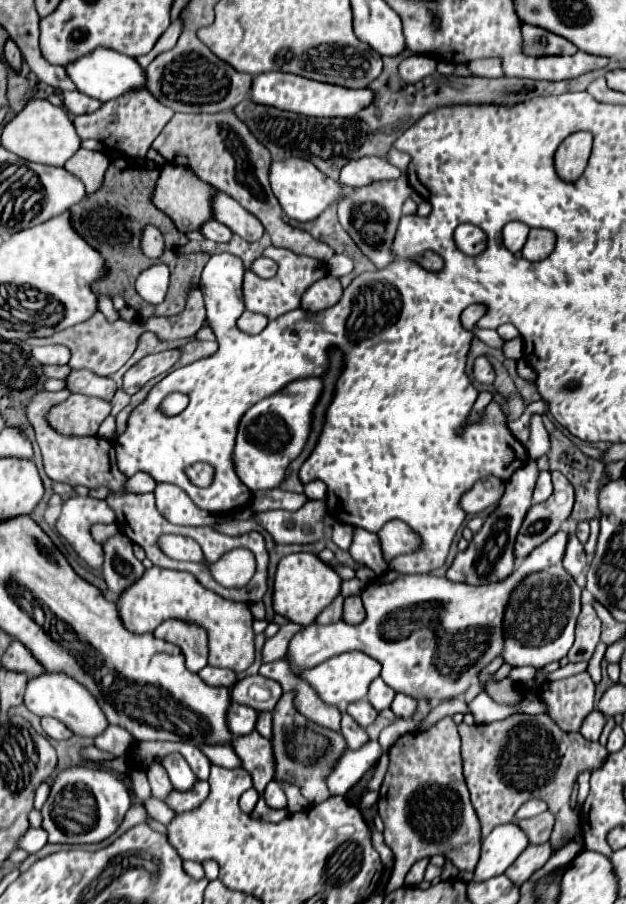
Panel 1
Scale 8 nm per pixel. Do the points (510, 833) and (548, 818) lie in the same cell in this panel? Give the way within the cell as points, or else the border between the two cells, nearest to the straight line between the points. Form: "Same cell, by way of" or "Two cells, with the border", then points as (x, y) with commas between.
Two cells, with the border (516, 821), (516, 823), (519, 824), (519, 826), (527, 833), (530, 843)

